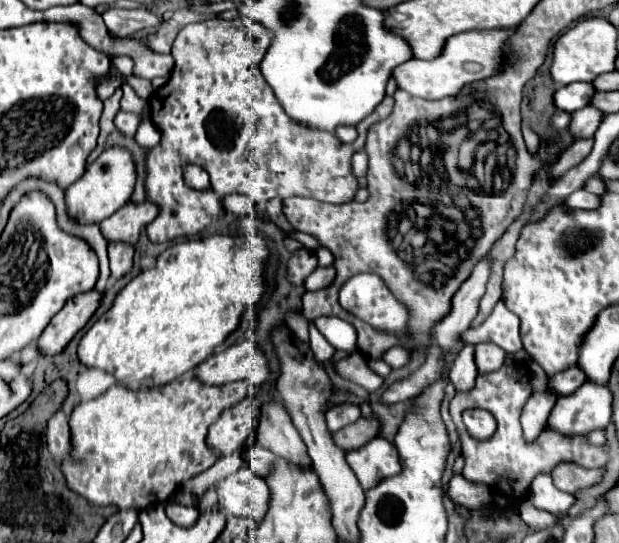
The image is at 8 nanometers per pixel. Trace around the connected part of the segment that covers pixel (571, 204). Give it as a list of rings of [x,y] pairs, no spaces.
[[[576,190],[566,198],[568,208],[598,208],[598,196],[586,190]]]

